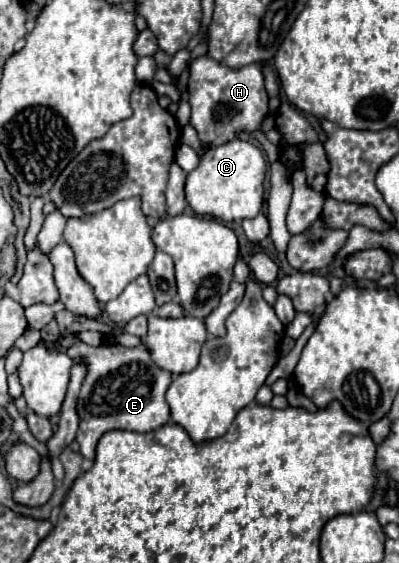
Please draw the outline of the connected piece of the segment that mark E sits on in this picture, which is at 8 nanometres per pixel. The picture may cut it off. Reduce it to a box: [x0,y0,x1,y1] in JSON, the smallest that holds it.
[67,339,171,459]

